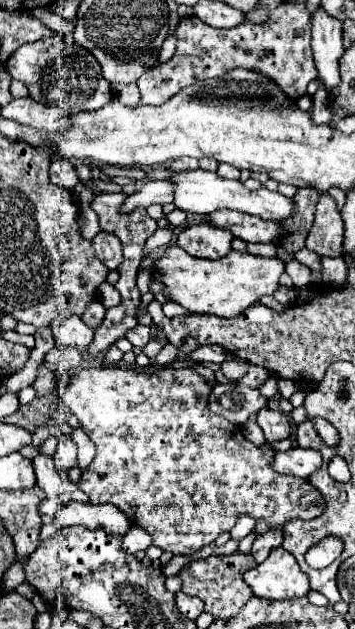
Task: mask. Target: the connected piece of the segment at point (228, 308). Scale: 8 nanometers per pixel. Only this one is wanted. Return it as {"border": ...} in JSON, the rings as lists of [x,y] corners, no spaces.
{"border":[[[171,245],[165,249],[165,255],[159,257],[151,269],[151,277],[163,283],[163,293],[169,301],[175,301],[183,305],[189,313],[213,313],[219,317],[237,317],[241,311],[245,311],[249,305],[257,303],[261,295],[271,295],[279,287],[279,277],[285,271],[285,263],[277,257],[255,257],[249,253],[231,251],[227,257],[209,261],[209,259],[197,259],[191,257],[187,251],[183,251],[177,245]]]}

